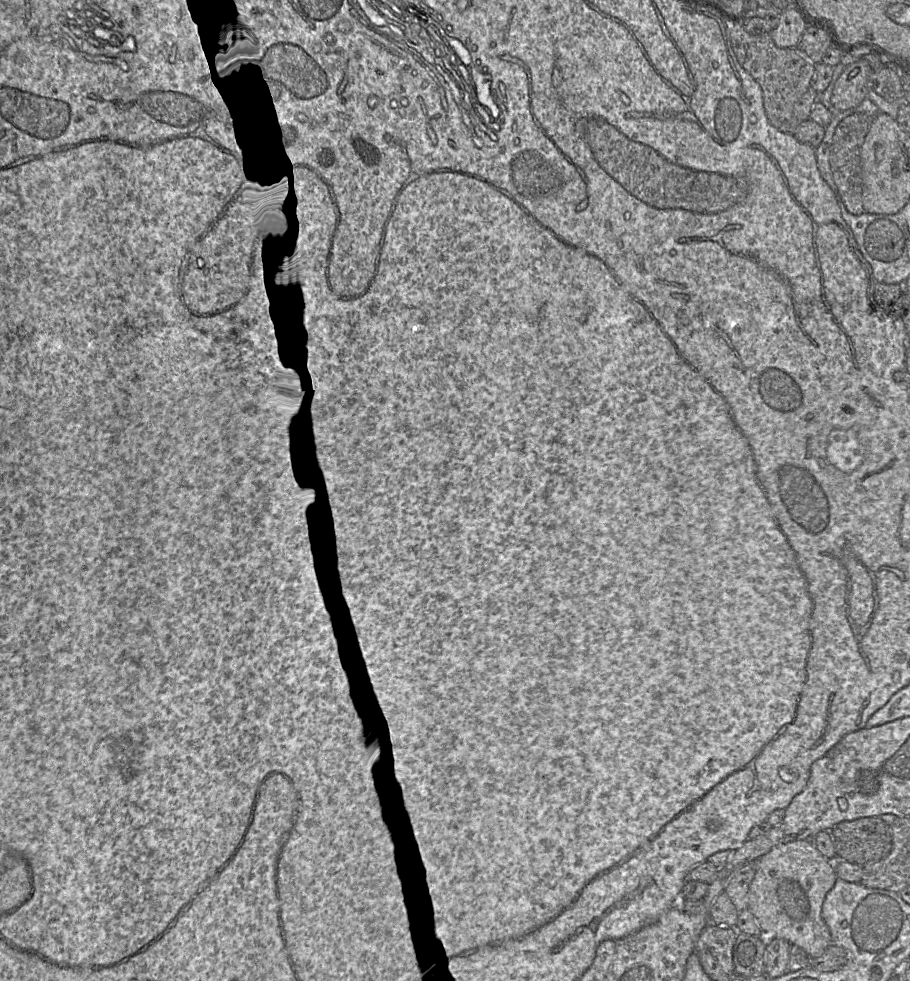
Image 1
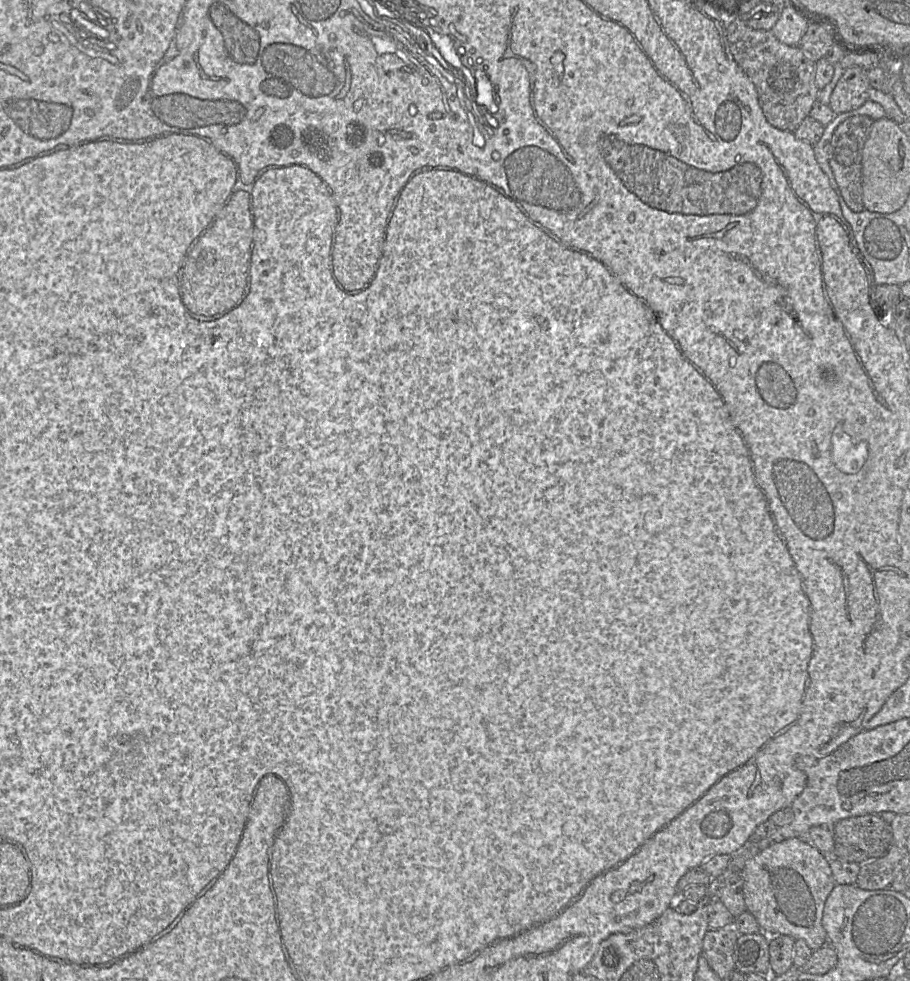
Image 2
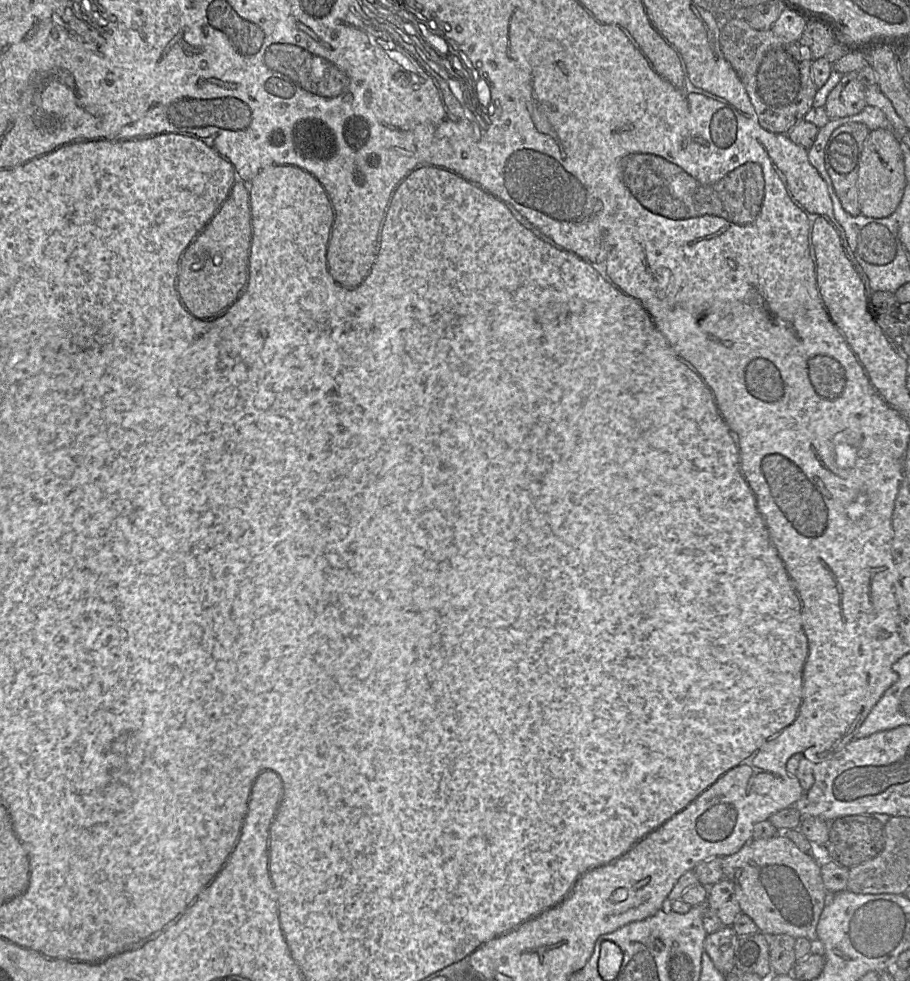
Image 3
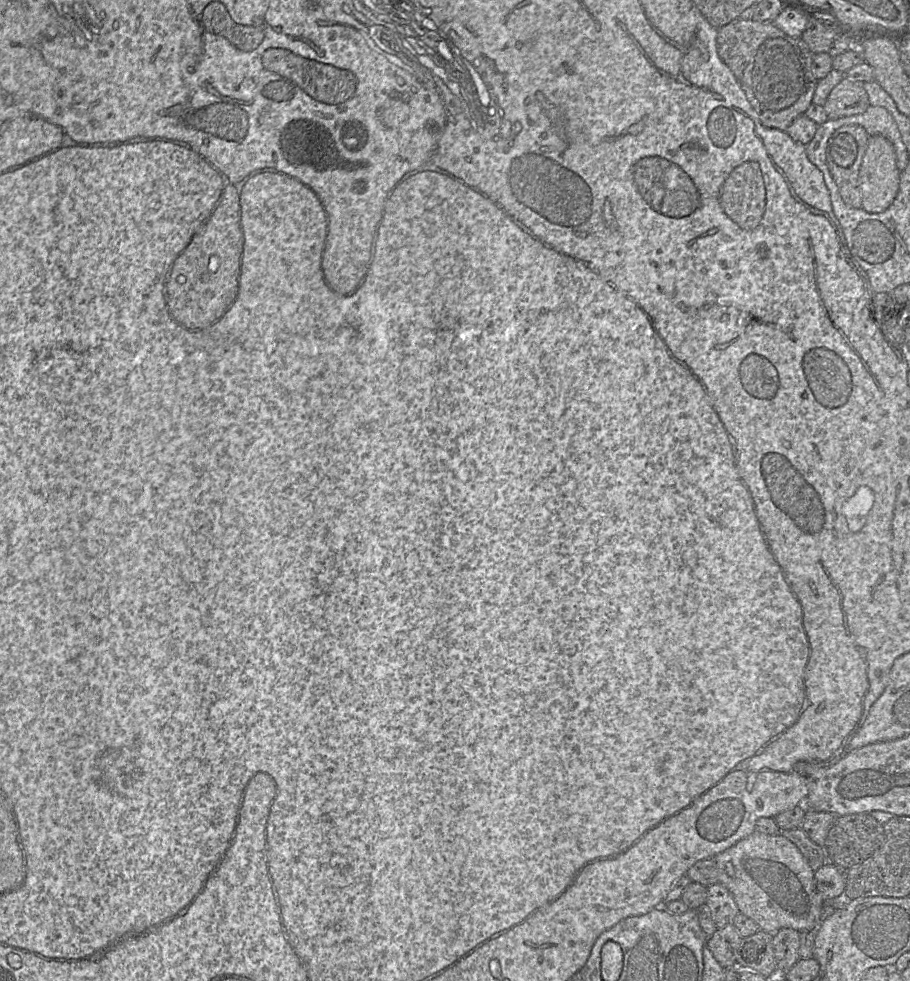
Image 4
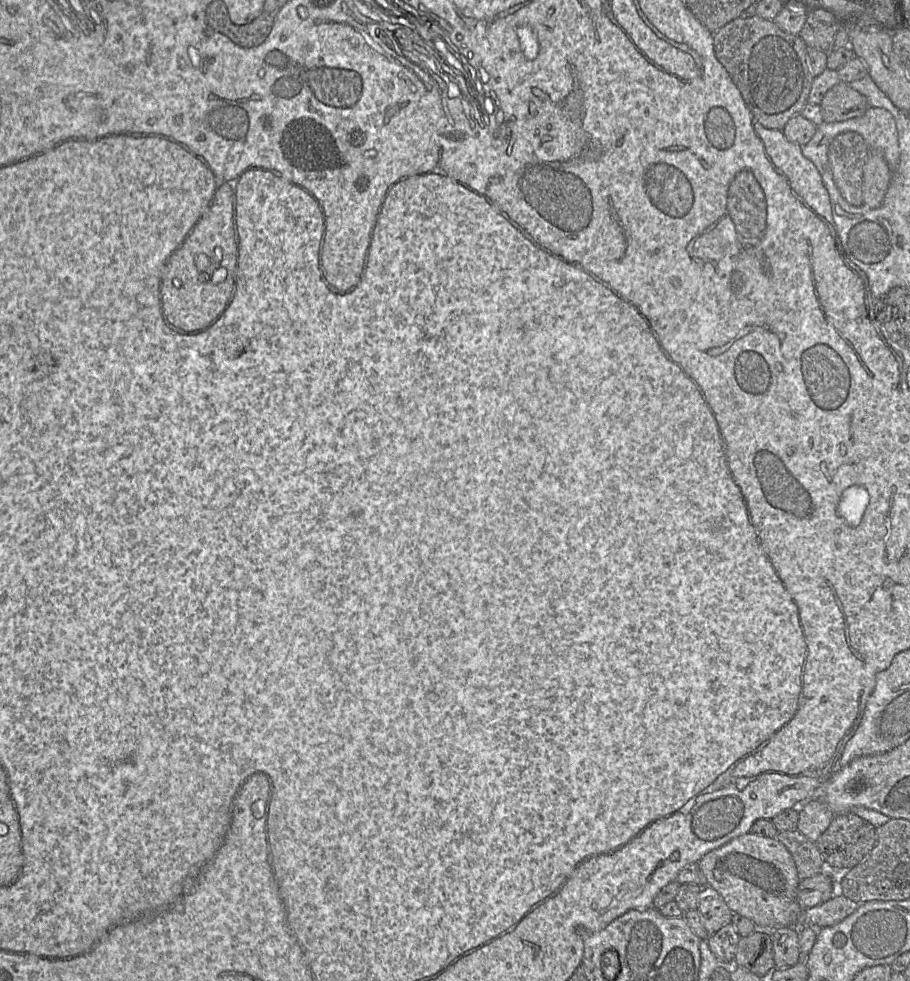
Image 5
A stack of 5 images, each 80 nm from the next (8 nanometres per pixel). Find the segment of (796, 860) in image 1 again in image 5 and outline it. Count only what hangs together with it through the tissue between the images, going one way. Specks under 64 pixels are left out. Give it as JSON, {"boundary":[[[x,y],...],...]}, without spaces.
{"boundary":[[[748,832],[710,851],[698,865],[706,877],[706,885],[722,896],[733,913],[750,919],[758,930],[772,932],[782,927],[800,928],[803,911],[797,902],[800,879],[793,857],[776,838]]]}

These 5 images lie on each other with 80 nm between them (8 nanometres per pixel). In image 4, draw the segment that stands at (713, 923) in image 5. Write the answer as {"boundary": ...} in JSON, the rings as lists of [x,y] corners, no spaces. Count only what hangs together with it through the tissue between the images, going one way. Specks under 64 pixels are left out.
{"boundary":[[[720,883],[707,887],[704,906],[709,909],[711,918],[718,929],[733,924],[735,916],[740,913],[733,895]]]}

